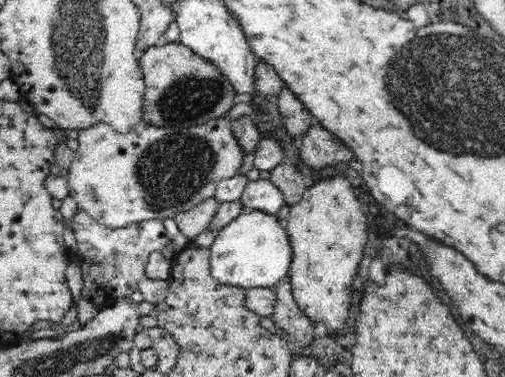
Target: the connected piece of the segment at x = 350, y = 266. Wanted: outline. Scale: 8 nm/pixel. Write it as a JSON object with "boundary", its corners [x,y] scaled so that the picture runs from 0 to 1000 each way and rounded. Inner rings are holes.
{"boundary":[[[665,464],[651,475],[636,475],[628,485],[616,485],[602,507],[600,525],[588,541],[574,549],[572,581],[564,586],[564,599],[578,668],[576,706],[568,737],[576,751],[576,780],[584,793],[584,806],[592,809],[592,820],[616,846],[620,859],[622,854],[636,854],[636,849],[640,849],[640,854],[648,859],[648,865],[644,865],[644,886],[646,870],[651,870],[655,886],[648,889],[663,891],[663,881],[667,881],[667,875],[679,875],[687,859],[687,849],[691,849],[687,838],[691,833],[691,812],[695,812],[695,775],[691,775],[691,769],[695,769],[695,753],[699,753],[699,732],[707,727],[711,695],[715,695],[715,684],[719,684],[719,658],[723,658],[723,647],[727,647],[727,605],[723,605],[723,599],[727,599],[727,584],[723,584],[723,568],[719,568],[719,557],[715,557],[715,541],[711,541],[711,531],[707,531],[707,520],[685,464]]]}

